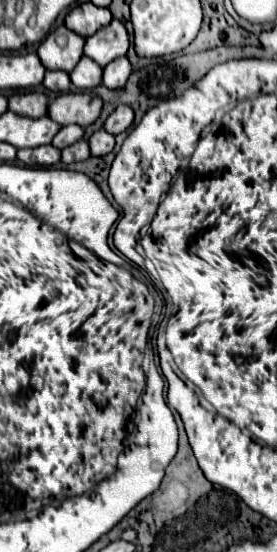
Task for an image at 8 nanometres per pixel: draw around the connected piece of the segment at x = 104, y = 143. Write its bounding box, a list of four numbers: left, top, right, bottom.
[89,132,115,156]

